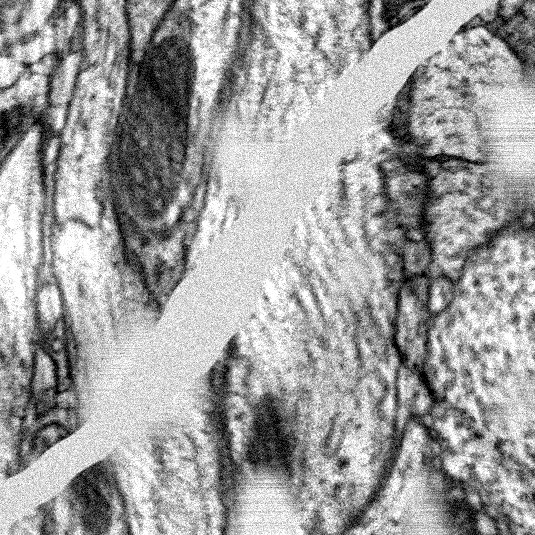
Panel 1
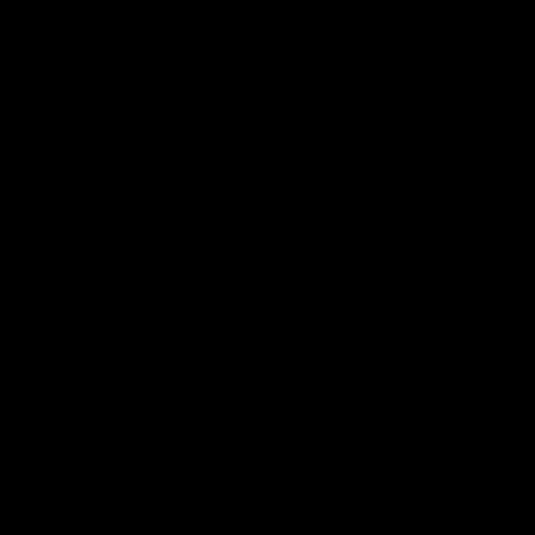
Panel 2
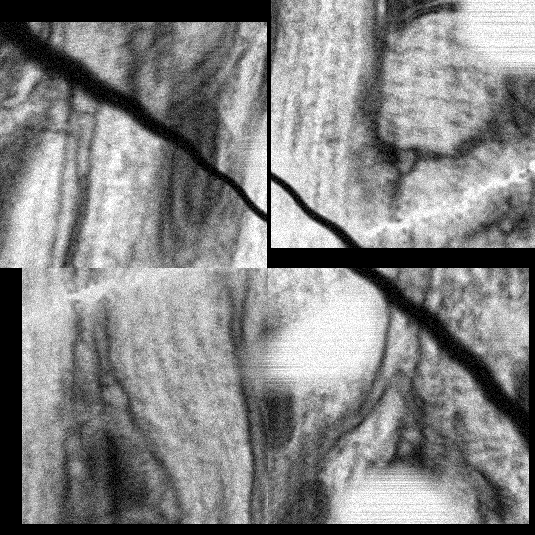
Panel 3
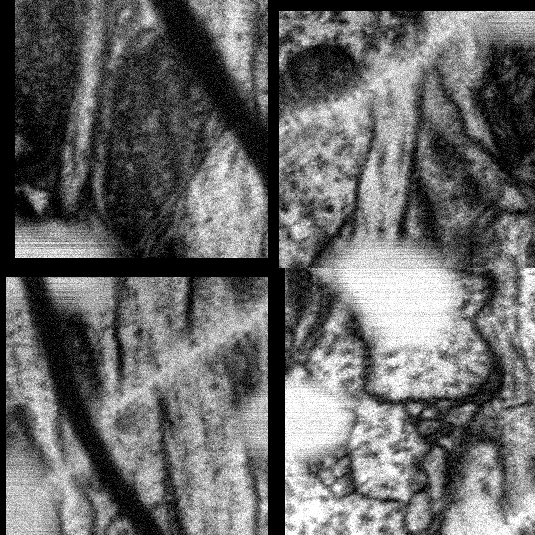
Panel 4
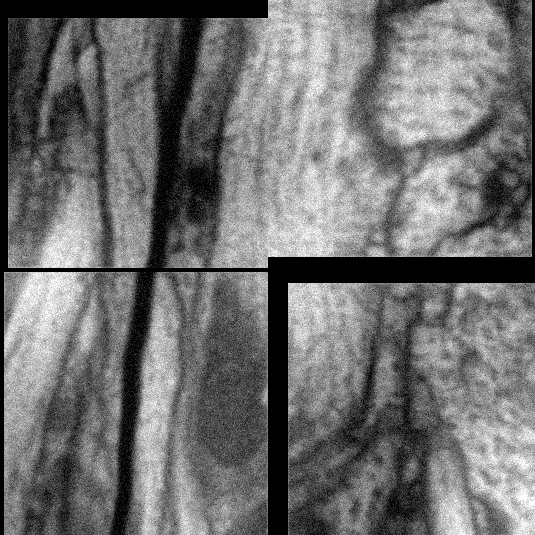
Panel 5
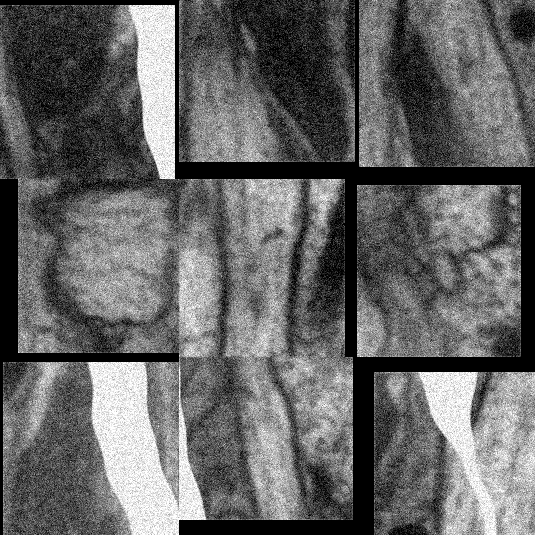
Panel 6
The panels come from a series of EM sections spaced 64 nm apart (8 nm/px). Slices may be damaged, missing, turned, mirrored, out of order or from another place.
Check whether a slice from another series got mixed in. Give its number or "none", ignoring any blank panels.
none

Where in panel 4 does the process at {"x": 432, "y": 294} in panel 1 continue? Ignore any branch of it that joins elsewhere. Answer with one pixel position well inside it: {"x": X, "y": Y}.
{"x": 417, "y": 519}

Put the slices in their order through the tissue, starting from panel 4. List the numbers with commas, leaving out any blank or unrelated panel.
4, 6, 5, 3, 1

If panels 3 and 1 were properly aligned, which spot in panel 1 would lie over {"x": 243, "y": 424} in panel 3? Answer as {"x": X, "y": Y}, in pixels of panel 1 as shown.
{"x": 215, "y": 472}

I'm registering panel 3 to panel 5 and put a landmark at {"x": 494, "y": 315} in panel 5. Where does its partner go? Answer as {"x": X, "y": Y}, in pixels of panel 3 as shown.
{"x": 467, "y": 302}

